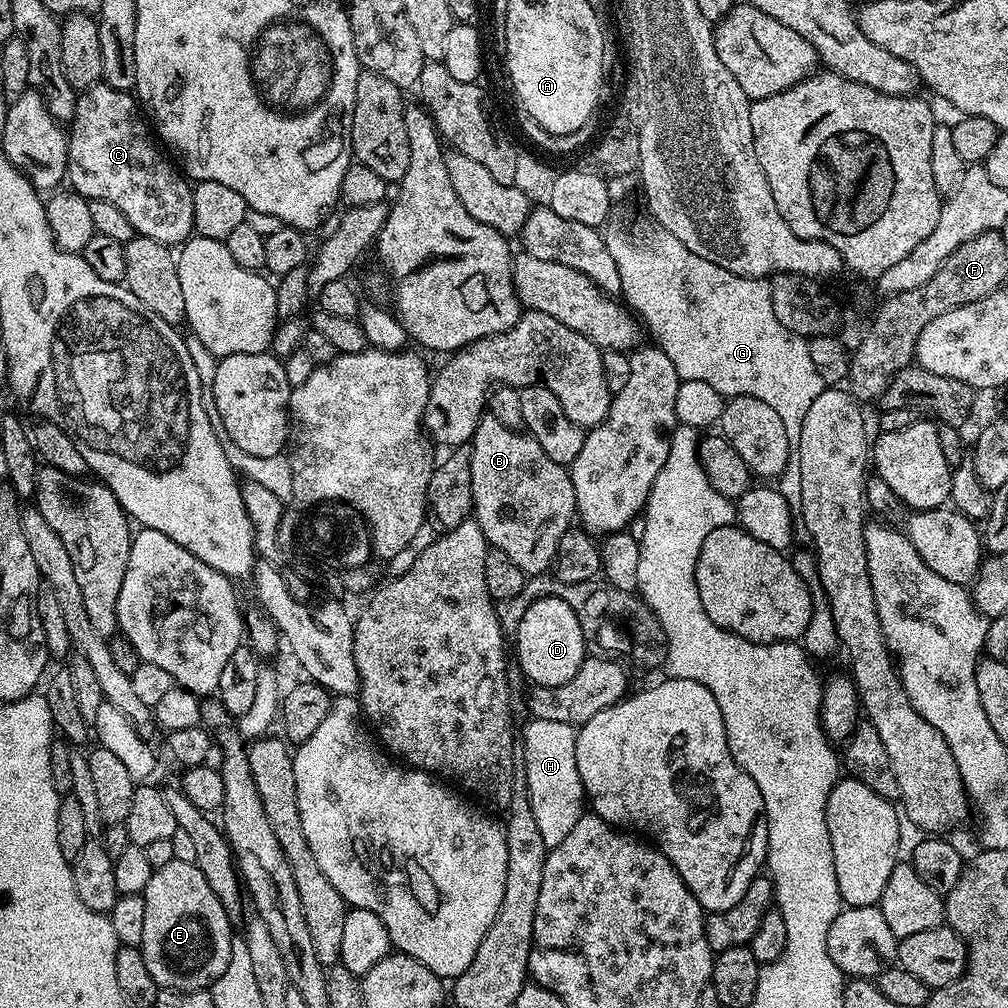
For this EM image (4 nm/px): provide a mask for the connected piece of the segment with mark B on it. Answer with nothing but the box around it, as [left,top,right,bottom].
[470,414,576,577]

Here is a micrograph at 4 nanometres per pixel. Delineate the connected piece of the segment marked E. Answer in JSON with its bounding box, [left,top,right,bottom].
[139,859,234,992]

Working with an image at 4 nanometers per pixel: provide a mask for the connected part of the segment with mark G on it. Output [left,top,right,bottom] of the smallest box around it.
[602,219,826,445]

